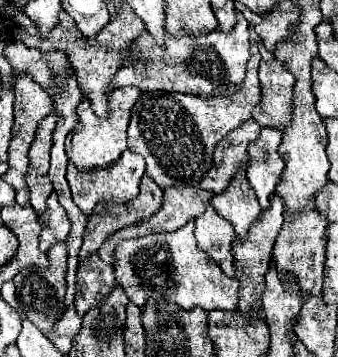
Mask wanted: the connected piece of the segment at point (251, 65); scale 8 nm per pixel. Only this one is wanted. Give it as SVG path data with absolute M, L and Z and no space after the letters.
M254 24L250 30L250 60L246 64L246 78L232 96L192 96L180 92L156 92L140 94L132 108L132 118L128 124L128 148L146 160L146 174L154 178L160 188L170 184L190 184L194 186L210 168L212 152L218 140L230 130L238 128L244 120L252 118L252 108L260 100L260 80L258 80L258 34Z

